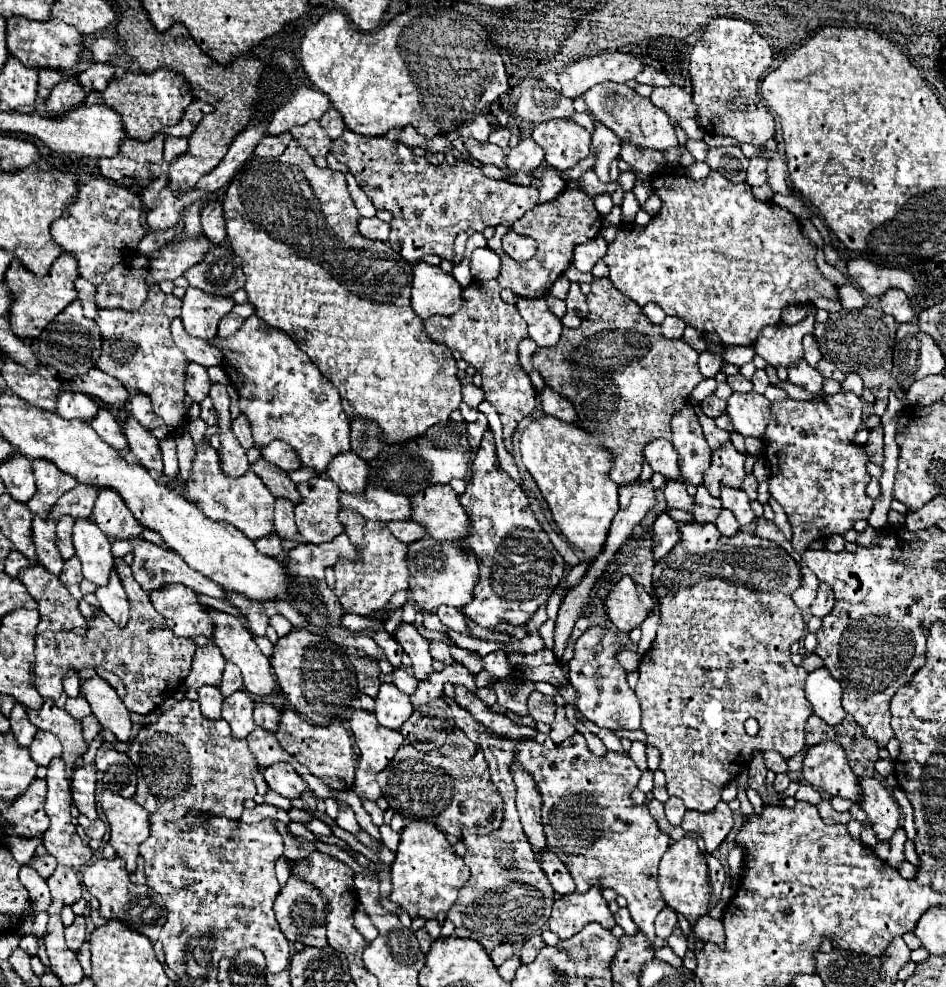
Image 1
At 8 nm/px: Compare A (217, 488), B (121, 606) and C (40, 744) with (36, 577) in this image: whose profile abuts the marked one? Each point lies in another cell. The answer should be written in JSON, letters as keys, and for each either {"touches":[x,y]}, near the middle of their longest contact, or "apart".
{"A":"apart","B":"apart","C":"apart"}

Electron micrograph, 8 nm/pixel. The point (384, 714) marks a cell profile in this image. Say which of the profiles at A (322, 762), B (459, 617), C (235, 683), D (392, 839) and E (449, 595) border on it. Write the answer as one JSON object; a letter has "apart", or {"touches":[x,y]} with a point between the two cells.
{"A":"apart","B":"apart","C":"apart","D":"apart","E":"apart"}

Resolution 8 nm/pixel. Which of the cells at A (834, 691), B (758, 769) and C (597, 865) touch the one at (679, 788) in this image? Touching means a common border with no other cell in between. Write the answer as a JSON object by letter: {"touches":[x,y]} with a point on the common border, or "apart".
{"A":{"touches":[805,694]},"B":{"touches":[752,754]},"C":"apart"}

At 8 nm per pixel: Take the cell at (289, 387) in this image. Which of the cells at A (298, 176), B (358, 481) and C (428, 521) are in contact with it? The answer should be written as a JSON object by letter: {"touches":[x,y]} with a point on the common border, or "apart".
{"A":{"touches":[309,359]},"B":{"touches":[332,459]},"C":"apart"}

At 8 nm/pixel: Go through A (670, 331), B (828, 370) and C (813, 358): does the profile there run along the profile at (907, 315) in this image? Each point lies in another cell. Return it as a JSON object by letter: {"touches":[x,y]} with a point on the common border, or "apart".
{"A":"apart","B":"apart","C":"apart"}

